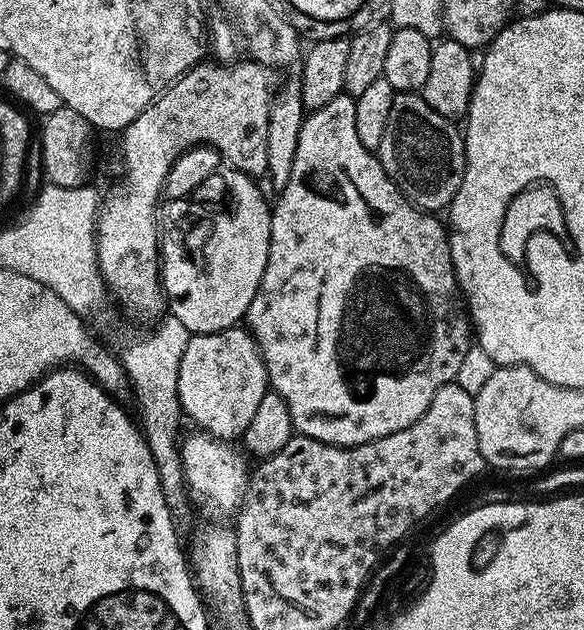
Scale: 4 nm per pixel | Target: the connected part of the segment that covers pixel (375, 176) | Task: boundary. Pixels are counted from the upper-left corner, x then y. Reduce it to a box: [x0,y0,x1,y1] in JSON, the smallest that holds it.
[246,93,474,447]

